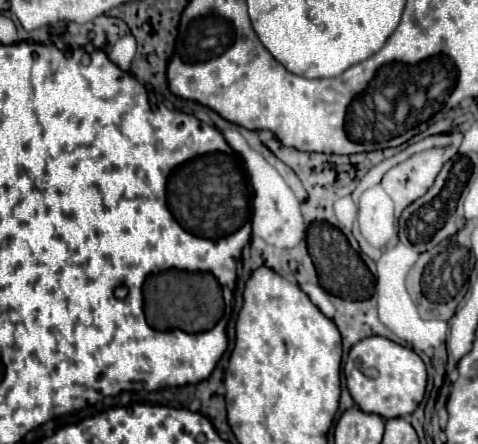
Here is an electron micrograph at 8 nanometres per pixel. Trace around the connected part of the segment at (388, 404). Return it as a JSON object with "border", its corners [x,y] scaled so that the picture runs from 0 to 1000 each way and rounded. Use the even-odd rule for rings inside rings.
{"border":[[[766,759],[745,773],[728,795],[720,845],[745,912],[766,930],[787,930],[803,944],[862,935],[887,899],[895,863],[887,813],[862,786],[803,759]]]}

